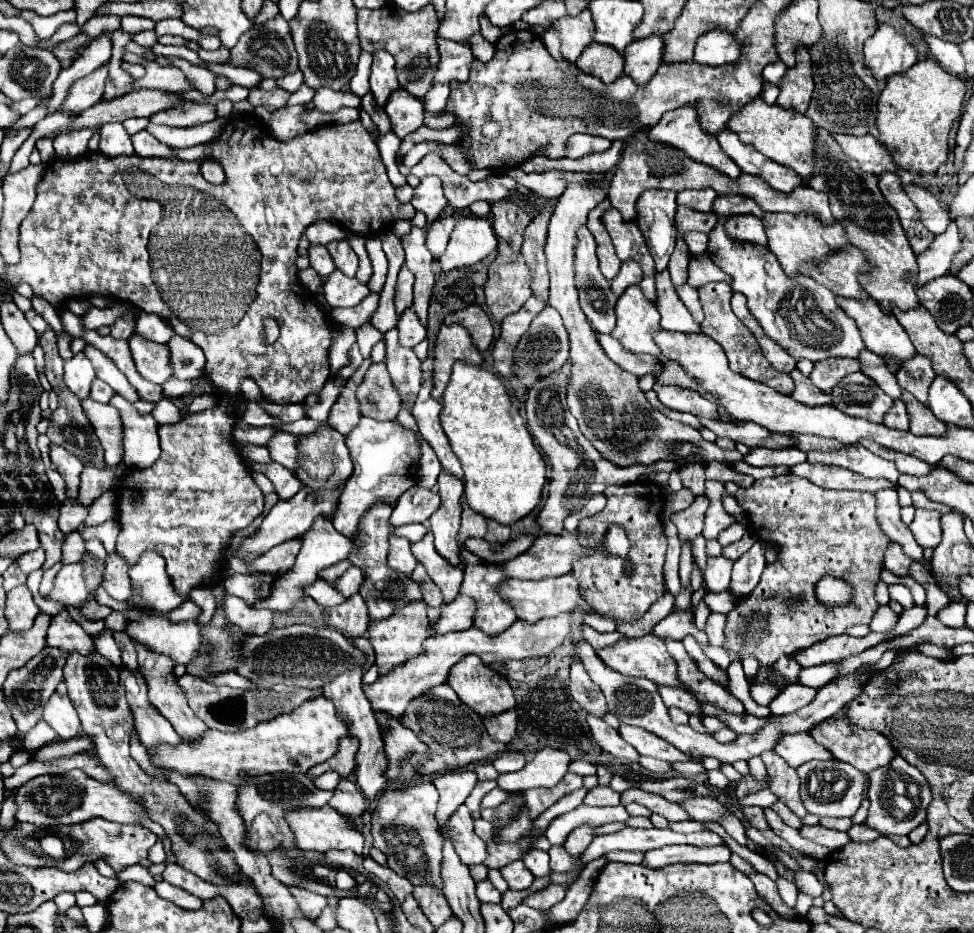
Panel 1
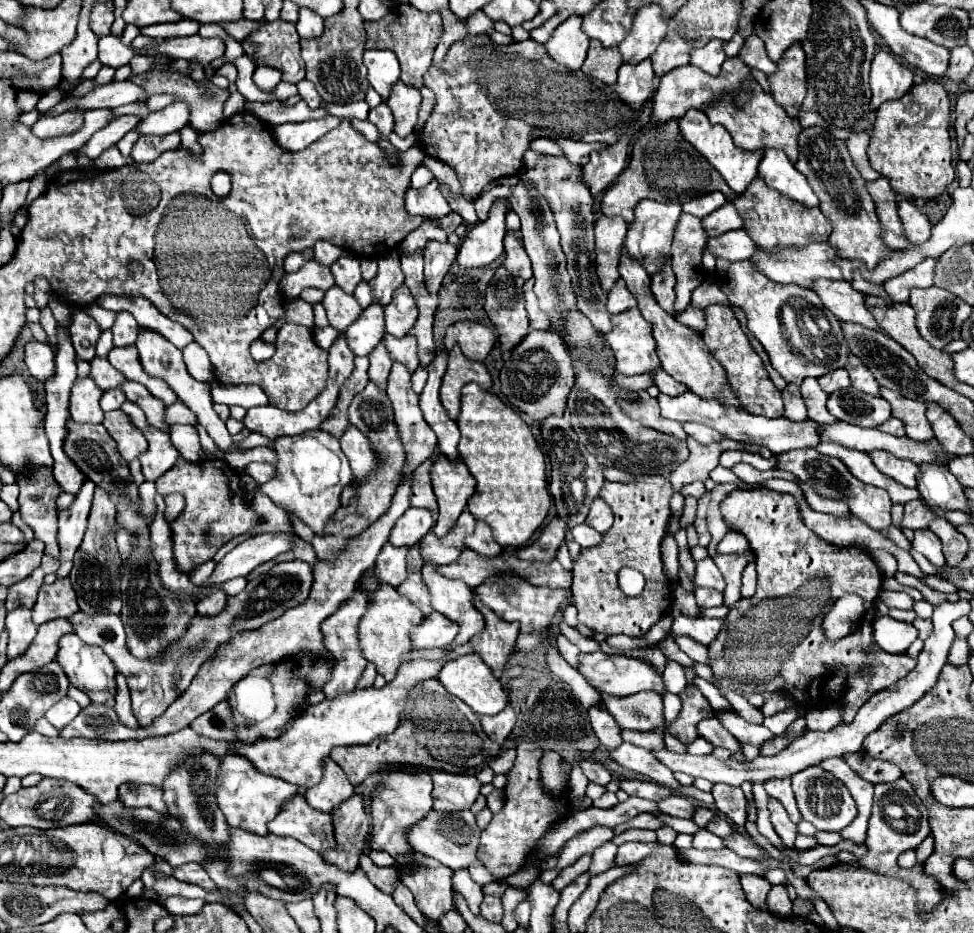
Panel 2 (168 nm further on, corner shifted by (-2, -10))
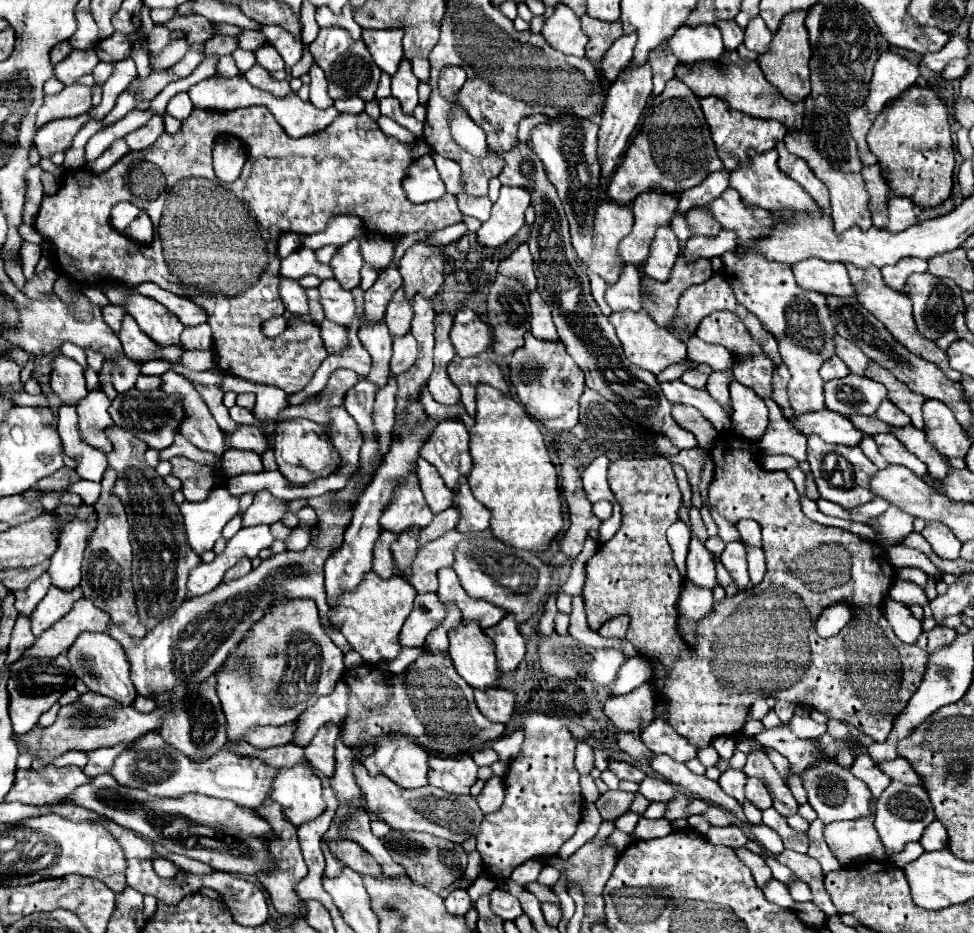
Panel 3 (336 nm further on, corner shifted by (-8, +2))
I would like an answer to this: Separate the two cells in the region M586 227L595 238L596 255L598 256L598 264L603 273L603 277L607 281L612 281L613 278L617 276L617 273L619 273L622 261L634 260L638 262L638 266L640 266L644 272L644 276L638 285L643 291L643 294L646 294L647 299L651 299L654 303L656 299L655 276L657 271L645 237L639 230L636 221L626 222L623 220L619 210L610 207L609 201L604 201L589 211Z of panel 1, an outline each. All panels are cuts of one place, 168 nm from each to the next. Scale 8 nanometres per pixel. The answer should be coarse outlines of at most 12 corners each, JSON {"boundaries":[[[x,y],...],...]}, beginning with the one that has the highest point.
{"boundaries":[[[609,201],[589,211],[586,227],[595,238],[603,277],[612,281],[622,260],[600,221]],[[607,207],[600,221],[619,260],[643,270],[639,287],[653,303],[656,269],[636,221]]]}

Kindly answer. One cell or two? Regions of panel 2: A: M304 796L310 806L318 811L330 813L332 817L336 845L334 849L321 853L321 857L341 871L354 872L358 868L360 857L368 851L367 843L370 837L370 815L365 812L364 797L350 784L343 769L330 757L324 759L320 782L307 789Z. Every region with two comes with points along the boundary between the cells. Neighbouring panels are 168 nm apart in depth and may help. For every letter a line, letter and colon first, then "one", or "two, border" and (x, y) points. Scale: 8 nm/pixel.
A: two, border (356, 791), (343, 800), (330, 813)

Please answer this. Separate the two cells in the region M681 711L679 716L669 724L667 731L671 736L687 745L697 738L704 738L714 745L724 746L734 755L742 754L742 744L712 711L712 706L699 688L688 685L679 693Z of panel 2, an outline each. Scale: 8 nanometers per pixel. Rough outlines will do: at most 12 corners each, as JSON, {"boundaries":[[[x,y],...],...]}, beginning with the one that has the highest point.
{"boundaries":[[[699,688],[679,693],[681,711],[669,724],[671,736],[687,745],[700,738],[697,725],[714,718]],[[717,716],[699,722],[704,740],[724,746],[734,755],[742,744]]]}

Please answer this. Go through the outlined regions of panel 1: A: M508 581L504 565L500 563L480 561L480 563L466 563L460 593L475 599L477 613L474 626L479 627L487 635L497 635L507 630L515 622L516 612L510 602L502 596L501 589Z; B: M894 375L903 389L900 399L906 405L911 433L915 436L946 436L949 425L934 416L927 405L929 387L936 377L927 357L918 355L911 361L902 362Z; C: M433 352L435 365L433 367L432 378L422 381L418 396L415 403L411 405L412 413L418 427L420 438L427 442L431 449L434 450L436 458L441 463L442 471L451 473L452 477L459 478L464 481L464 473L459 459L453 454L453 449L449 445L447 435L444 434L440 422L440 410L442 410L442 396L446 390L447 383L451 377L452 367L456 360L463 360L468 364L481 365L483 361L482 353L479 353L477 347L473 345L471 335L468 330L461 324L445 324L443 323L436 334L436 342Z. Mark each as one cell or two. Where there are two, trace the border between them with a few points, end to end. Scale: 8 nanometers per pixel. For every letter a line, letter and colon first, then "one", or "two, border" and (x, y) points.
A: one
B: two, border (903, 391), (906, 390), (926, 404)
C: two, border (432, 378), (430, 395), (434, 399), (441, 401)

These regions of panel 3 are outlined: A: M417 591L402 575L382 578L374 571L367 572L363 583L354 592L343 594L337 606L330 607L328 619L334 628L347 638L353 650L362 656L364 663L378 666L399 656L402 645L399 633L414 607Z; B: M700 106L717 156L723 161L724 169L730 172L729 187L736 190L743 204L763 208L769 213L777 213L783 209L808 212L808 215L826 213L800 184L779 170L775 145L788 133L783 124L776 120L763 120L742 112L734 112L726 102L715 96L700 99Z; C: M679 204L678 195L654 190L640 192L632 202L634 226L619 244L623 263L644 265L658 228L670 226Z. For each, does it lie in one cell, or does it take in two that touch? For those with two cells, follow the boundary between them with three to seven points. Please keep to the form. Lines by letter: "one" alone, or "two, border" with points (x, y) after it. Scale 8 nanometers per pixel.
A: one
B: two, border (774, 149), (767, 149), (761, 153), (752, 150), (749, 153), (751, 161), (730, 173)
C: one

